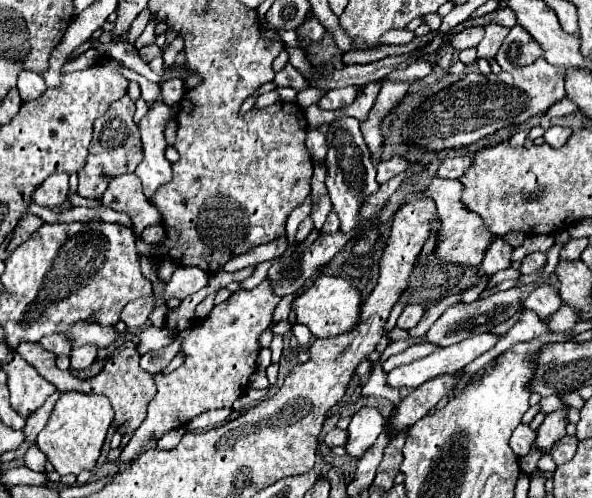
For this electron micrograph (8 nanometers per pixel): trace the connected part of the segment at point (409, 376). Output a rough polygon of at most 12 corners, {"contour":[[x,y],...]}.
{"contour":[[474,334],[450,348],[394,368],[392,388],[418,388],[456,374],[490,350],[498,336]]}

